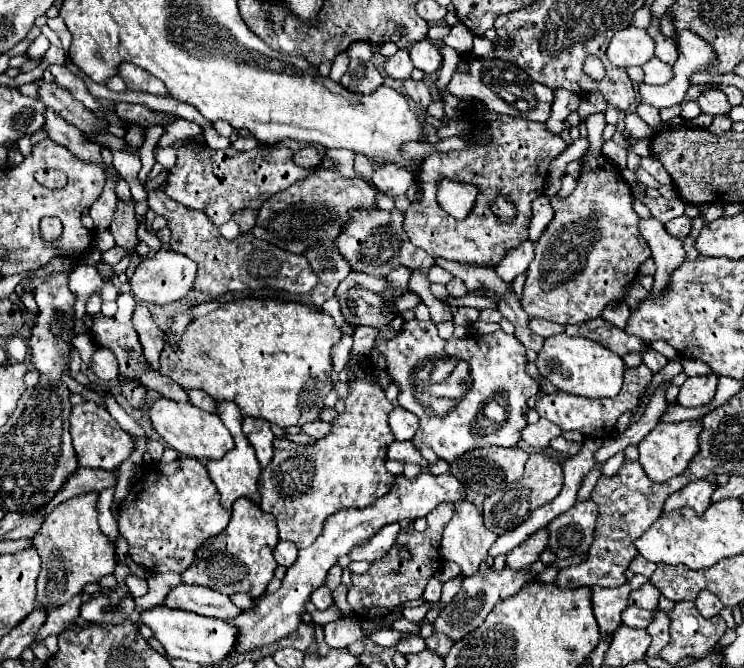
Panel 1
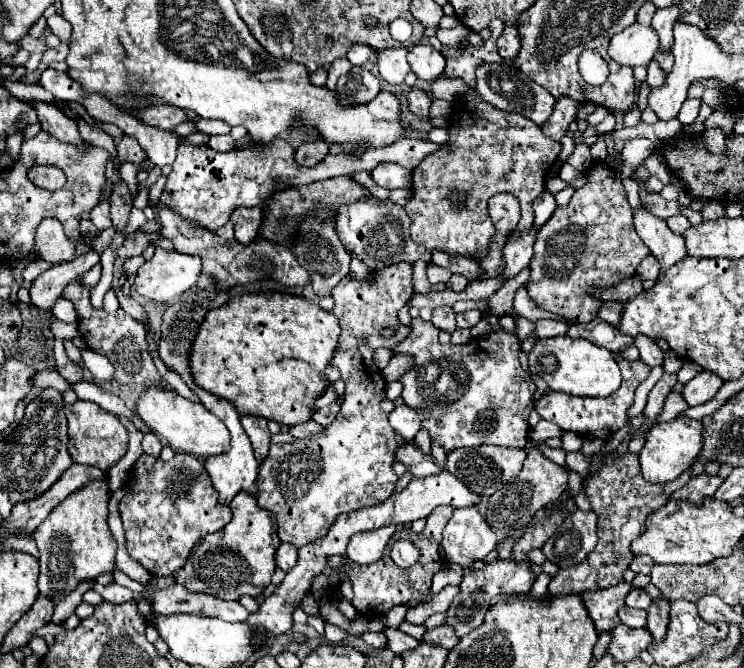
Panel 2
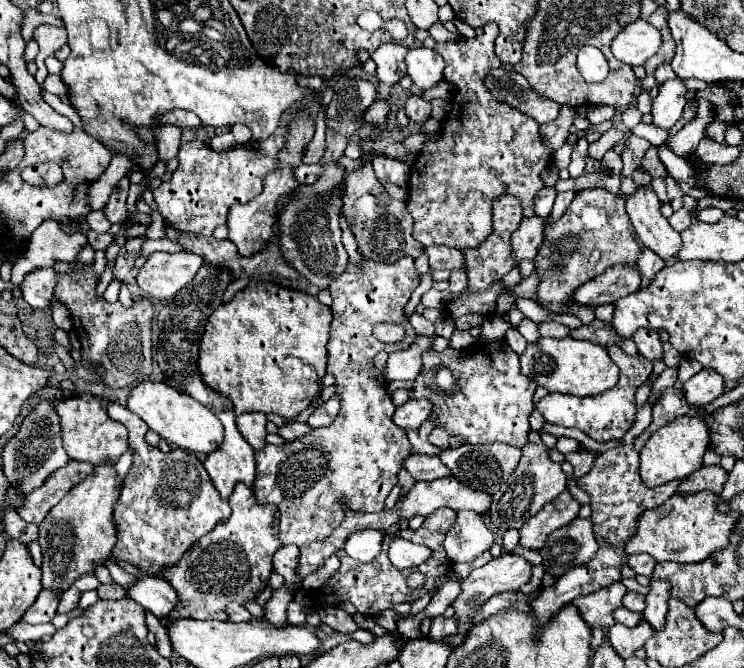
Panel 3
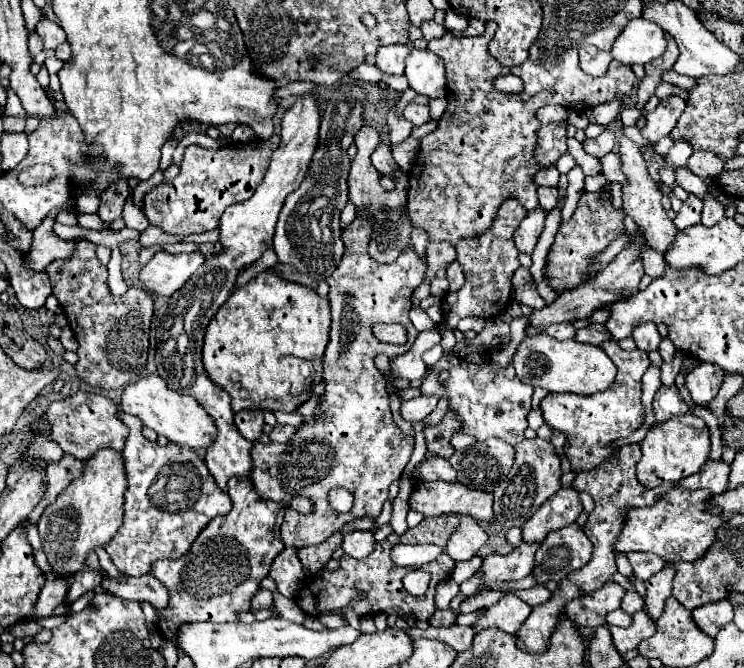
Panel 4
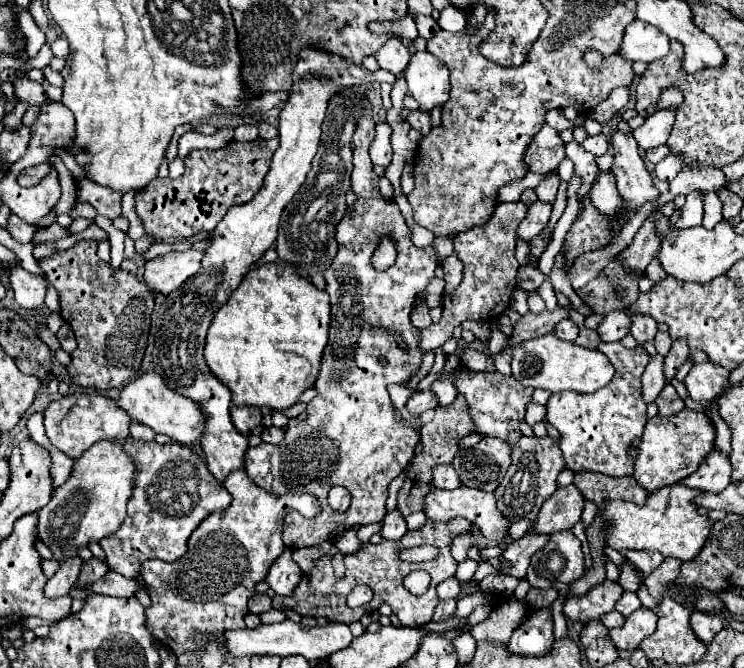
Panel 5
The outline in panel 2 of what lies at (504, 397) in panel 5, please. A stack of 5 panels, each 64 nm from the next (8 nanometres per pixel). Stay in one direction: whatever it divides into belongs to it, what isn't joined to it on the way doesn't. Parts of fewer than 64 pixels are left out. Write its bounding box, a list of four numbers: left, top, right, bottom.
[390,318,536,452]

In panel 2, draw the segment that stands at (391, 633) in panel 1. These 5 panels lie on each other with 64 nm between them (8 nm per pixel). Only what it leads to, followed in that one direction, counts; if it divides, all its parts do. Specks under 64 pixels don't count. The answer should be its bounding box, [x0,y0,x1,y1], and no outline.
[362,632,388,648]

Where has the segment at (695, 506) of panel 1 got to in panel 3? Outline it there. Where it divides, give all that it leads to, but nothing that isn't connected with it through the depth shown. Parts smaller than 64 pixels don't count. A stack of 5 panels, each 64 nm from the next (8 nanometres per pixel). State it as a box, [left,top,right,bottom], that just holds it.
[678,466,728,494]

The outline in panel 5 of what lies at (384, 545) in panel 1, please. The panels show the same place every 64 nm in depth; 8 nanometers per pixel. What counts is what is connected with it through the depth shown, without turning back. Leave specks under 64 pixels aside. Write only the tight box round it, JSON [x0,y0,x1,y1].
[334,528,362,554]

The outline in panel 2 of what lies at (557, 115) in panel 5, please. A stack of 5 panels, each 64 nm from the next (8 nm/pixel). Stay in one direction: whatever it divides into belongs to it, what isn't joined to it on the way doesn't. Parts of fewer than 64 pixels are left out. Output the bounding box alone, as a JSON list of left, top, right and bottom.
[472,64,554,124]

